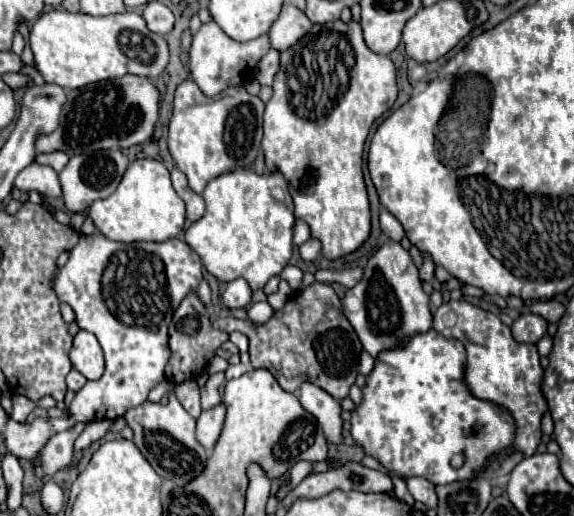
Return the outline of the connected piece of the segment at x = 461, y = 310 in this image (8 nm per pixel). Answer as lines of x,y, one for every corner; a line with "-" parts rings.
450,299
442,303
432,313
432,327
442,333
444,337
458,337
466,345
468,353
468,367
466,367
466,383
476,397
486,401
494,401
506,407
512,417
516,419
516,439
514,445
502,453
500,457
510,455
514,449
522,451
530,457
540,443
540,419
546,413
546,397
542,393
542,365
540,355
534,343
518,343
514,341
510,327
504,325
494,313
474,307
464,299

